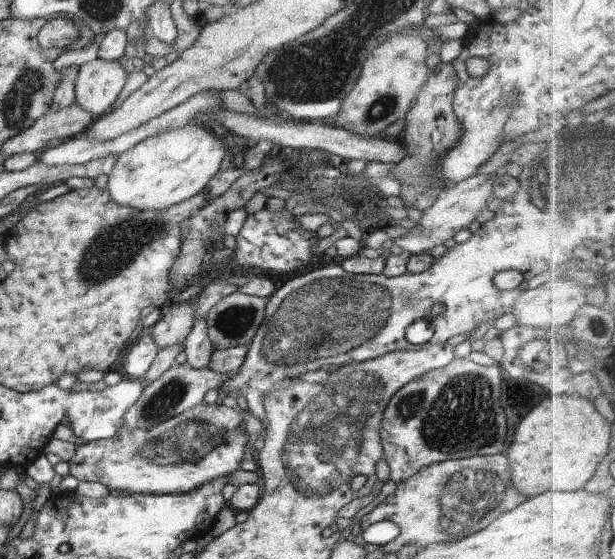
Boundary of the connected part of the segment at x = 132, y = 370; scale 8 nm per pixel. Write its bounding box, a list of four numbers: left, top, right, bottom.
[123,330,160,378]

